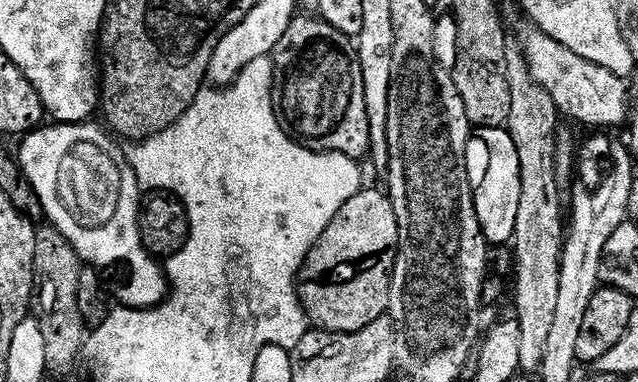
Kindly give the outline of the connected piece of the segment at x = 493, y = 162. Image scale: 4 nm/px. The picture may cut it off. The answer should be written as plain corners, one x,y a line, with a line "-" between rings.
505,127
479,128
476,136
482,139
490,157
486,160
486,173
474,188
474,209
487,245
509,245
516,230
516,213
520,210
520,154
516,154
516,142

